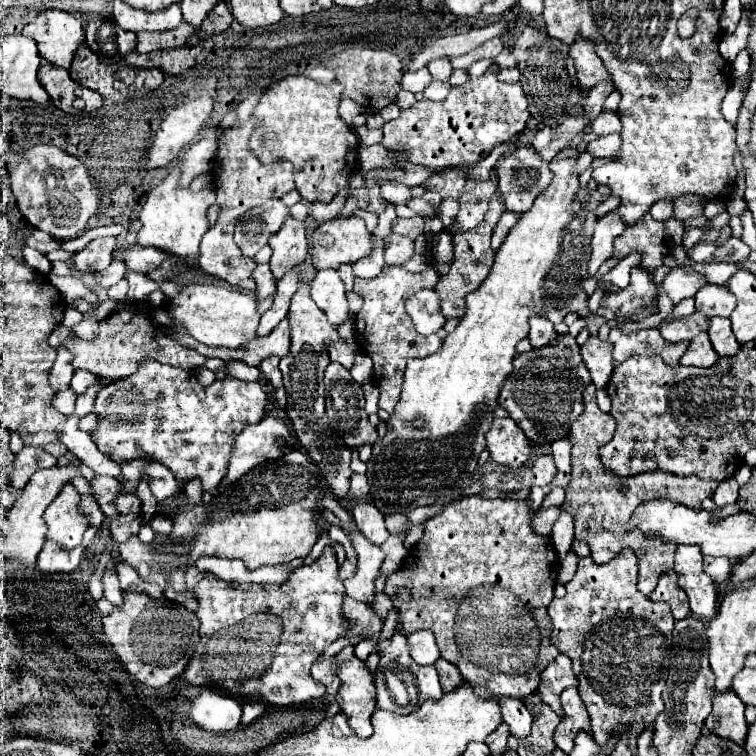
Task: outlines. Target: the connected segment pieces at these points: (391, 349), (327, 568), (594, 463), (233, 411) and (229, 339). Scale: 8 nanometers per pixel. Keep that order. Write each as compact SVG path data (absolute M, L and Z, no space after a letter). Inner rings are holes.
M384 265L382 273L374 279L354 279L354 291L364 299L364 307L356 315L356 341L360 349L374 361L372 381L380 389L380 409L388 413L392 413L396 403L400 401L406 361L412 357L428 357L436 353L442 345L442 341L436 335L420 335L404 311L406 297L414 295L420 289L432 289L438 283L438 279L440 275L434 267L428 267L422 273L408 273L398 265Z
M326 547L312 565L296 569L282 584L226 583L208 571L202 581L196 583L194 593L198 599L198 609L194 613L200 621L202 647L194 651L184 669L184 679L190 685L202 689L210 687L212 691L220 689L224 695L244 701L262 701L274 707L302 705L324 695L324 687L312 679L310 667L316 657L346 631L346 621L342 619L342 597L346 591L338 579L338 563L330 547Z
M586 387L584 395L584 413L578 423L570 429L570 443L572 443L572 479L566 487L566 501L562 505L564 511L568 511L574 517L574 534L576 539L584 539L590 545L592 559L602 565L610 561L616 553L622 549L632 549L638 557L637 588L646 597L654 593L654 587L658 585L660 577L674 567L674 551L676 545L672 541L664 541L658 535L652 539L646 539L648 535L640 529L628 531L628 523L632 519L632 513L638 505L654 501L654 499L670 499L680 505L686 505L694 511L700 511L700 503L706 497L712 497L718 483L704 481L700 477L678 477L678 475L666 475L664 471L654 473L642 473L634 479L618 479L616 475L606 473L606 469L600 463L598 449L604 447L612 435L614 435L616 421L610 413L602 413L596 405L596 387Z
M144 359L138 363L136 373L122 377L114 383L104 385L96 399L94 399L94 415L98 417L96 429L92 431L92 439L100 453L110 457L112 461L134 461L134 459L152 459L156 463L166 465L176 481L182 485L182 489L170 497L166 503L168 511L176 511L186 505L184 485L192 479L200 479L204 491L216 491L218 483L226 475L226 465L230 459L230 447L234 441L234 435L242 431L242 427L258 423L266 413L266 393L258 383L244 383L232 377L226 377L222 381L214 381L210 387L202 387L194 373L184 371L180 367L172 367L166 363L158 363L154 359ZM110 415L134 415L138 423L118 423L118 427L110 427Z
M186 285L180 293L180 297L170 301L170 313L182 321L190 335L212 347L230 347L230 349L246 349L246 345L254 339L258 339L258 297L252 293L242 291L228 291L218 285Z

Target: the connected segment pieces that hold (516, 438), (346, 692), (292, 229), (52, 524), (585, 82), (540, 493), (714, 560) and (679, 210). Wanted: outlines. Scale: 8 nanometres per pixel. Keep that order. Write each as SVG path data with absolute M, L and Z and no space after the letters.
M510 417L492 421L486 433L486 449L496 463L508 467L522 467L530 459L530 443Z
M360 659L344 661L338 665L336 675L342 685L338 691L340 709L346 713L350 727L358 733L358 737L370 737L372 725L370 715L376 705L376 687L374 677L366 669L366 663Z
M292 215L284 221L282 231L270 237L268 245L272 247L270 257L270 269L276 279L280 279L286 273L286 267L294 267L302 263L308 255L308 237L306 237L306 225L304 221L294 219Z
M66 485L44 513L44 523L48 527L46 539L58 543L66 551L82 543L82 535L88 527L88 519L76 509L78 503L80 493L72 485Z
M576 39L576 43L570 47L570 57L576 63L578 87L582 91L590 91L600 81L610 79L610 73L604 69L602 59L596 55L594 45L588 39Z
M532 487L532 491L530 491L530 511L538 511L540 507L542 507L542 501L544 501L544 497L546 497L546 489L542 489L542 487Z
M704 557L704 571L716 581L716 583L724 583L730 579L730 573L734 569L734 561L726 559L726 557Z
M687 194L674 202L675 218L684 222L686 219L702 215L704 211L704 203L700 198L693 194Z

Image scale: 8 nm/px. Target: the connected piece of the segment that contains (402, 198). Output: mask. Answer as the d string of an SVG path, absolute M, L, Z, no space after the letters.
M380 191L382 193L382 197L386 199L386 201L390 201L390 203L394 203L394 205L398 205L398 203L408 203L414 195L412 195L412 191Z

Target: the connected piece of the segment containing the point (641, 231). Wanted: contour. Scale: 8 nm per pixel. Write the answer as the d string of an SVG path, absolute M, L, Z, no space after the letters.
M650 213L642 217L642 223L638 227L630 227L630 231L624 231L616 241L614 241L614 259L624 259L630 253L640 253L642 263L640 267L654 277L656 267L664 265L664 247L670 247L670 241L666 239L666 227L662 221L652 219Z

